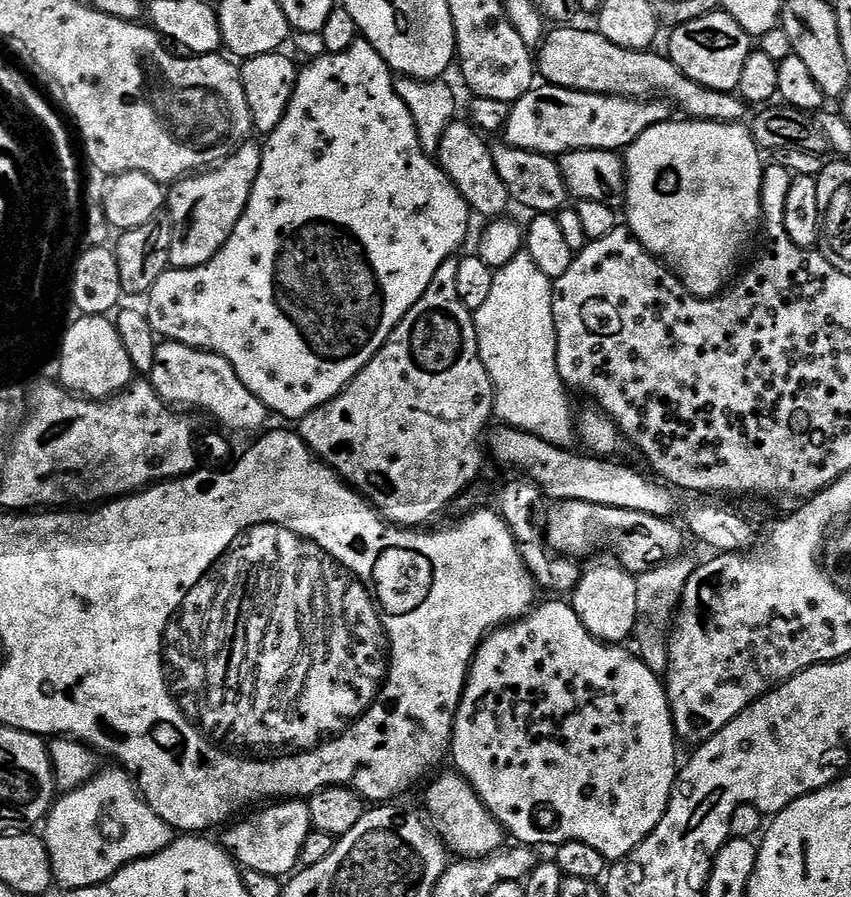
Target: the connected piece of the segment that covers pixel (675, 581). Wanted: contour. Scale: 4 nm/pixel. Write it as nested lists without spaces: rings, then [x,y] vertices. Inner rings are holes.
[[[685,554],[679,560],[672,560],[668,564],[660,565],[653,572],[642,572],[636,576],[636,585],[638,586],[638,614],[640,617],[636,620],[634,644],[637,644],[635,647],[638,649],[641,662],[655,676],[661,678],[668,675],[669,654],[666,632],[664,636],[663,630],[660,629],[660,623],[668,615],[671,617],[677,611],[680,594],[683,592],[686,582],[694,574],[694,570],[698,567],[697,561],[692,561],[690,556]]]

